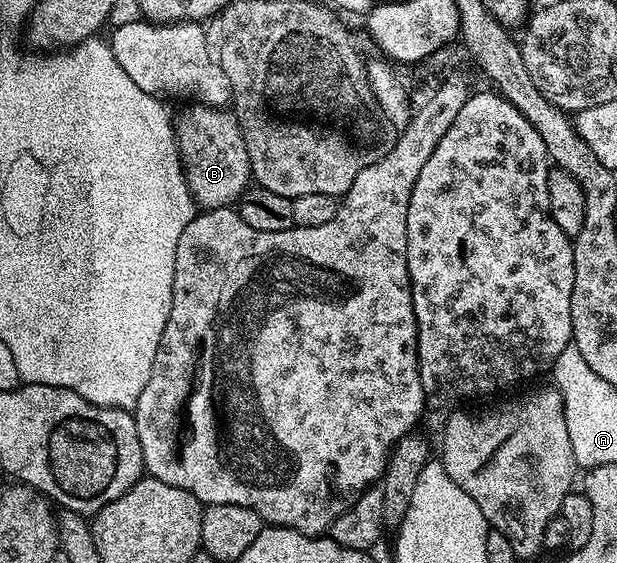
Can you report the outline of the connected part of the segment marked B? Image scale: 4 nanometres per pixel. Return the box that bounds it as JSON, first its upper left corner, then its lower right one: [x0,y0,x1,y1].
[175,104,251,211]

